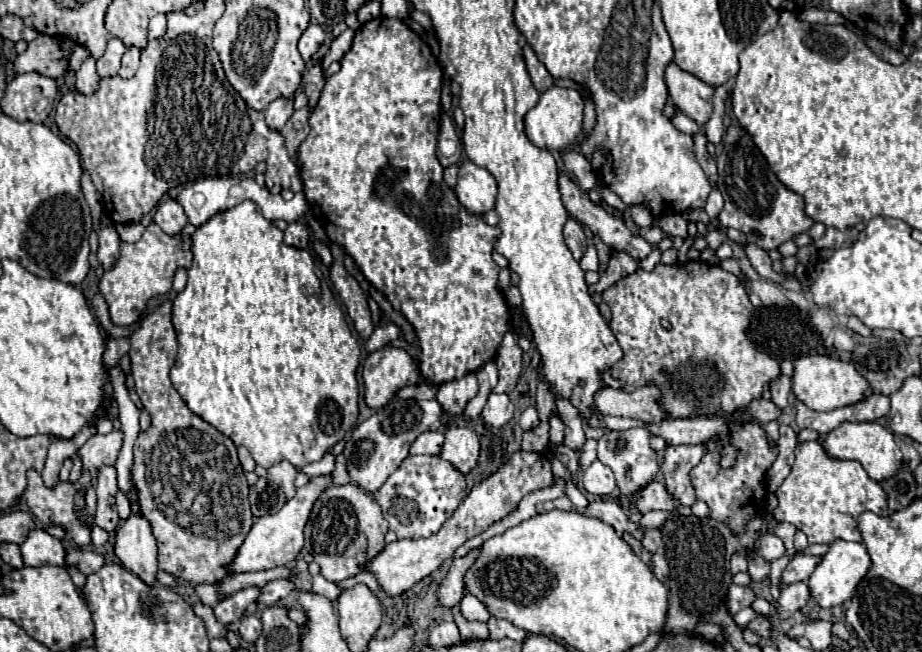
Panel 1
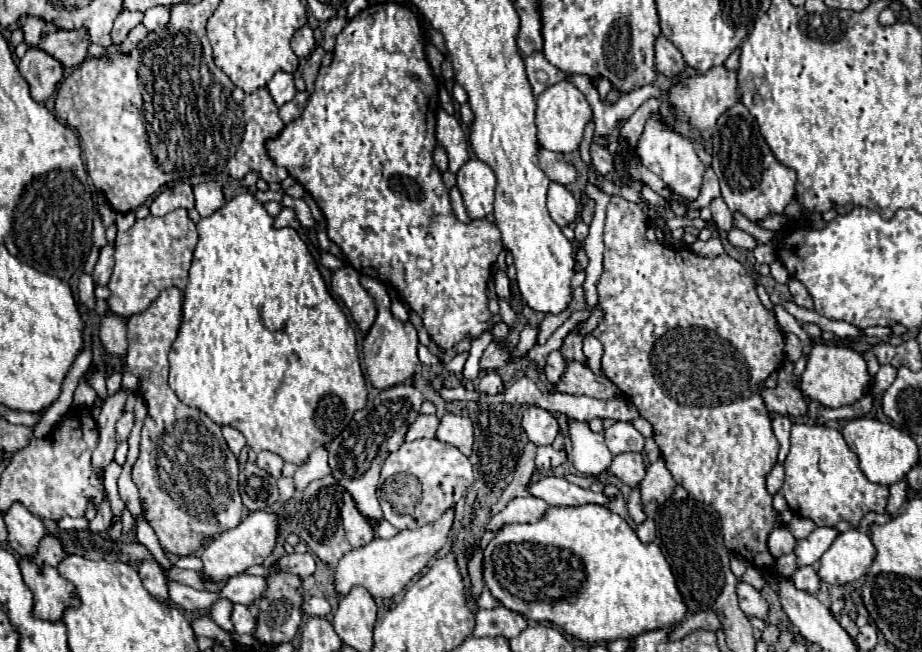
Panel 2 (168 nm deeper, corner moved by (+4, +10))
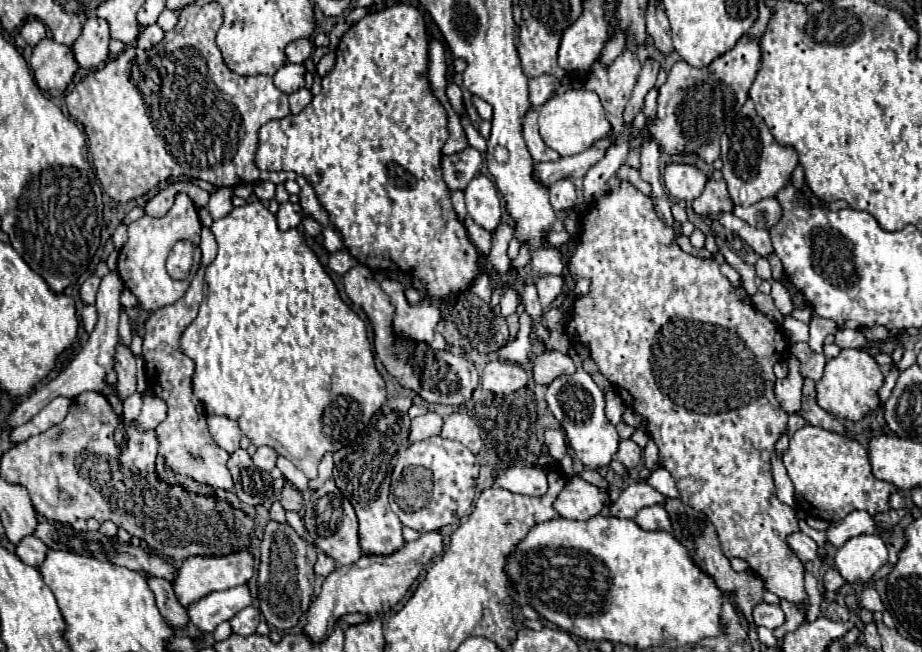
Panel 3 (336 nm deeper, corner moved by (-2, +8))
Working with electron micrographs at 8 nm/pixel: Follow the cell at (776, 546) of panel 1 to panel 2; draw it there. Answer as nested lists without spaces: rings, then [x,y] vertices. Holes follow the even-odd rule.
[[[775,528],[769,538],[767,538],[767,548],[773,558],[779,558],[787,552],[793,552],[795,548],[795,538],[787,528]]]

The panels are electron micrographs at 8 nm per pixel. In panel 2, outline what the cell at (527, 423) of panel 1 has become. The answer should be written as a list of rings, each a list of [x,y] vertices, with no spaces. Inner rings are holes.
[[[539,406],[525,408],[521,426],[527,432],[527,438],[537,446],[551,446],[559,434],[559,424],[555,416]]]

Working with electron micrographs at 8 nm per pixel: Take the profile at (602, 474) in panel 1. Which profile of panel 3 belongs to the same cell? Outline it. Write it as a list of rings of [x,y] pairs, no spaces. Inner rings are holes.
[[[575,344],[571,350],[571,356],[573,356],[573,362],[577,364],[577,370],[573,374],[555,378],[547,386],[545,400],[547,400],[553,416],[563,426],[565,436],[567,436],[567,444],[573,448],[575,456],[587,468],[597,470],[601,466],[609,466],[609,462],[613,460],[617,446],[619,446],[619,434],[617,434],[615,426],[605,416],[605,394],[599,390],[599,386],[593,382],[593,378],[581,366],[583,358],[587,356],[585,348],[581,344]]]

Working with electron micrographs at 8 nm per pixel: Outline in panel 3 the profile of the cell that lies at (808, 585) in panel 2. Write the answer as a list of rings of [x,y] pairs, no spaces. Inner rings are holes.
[[[829,568],[829,570],[825,572],[823,584],[825,584],[825,590],[827,590],[827,592],[837,592],[837,590],[841,590],[841,588],[845,586],[845,580],[843,580],[843,576],[841,576],[835,568]]]

